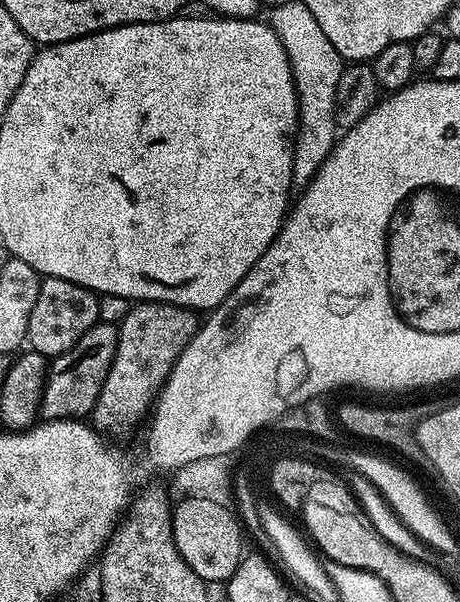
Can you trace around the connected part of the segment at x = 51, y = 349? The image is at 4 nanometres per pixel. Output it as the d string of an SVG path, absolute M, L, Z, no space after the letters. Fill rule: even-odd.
M61 277L44 278L39 284L37 301L33 304L33 313L29 313L27 343L30 350L48 357L54 357L73 349L94 323L100 322L98 315L99 295L85 289L73 281Z

